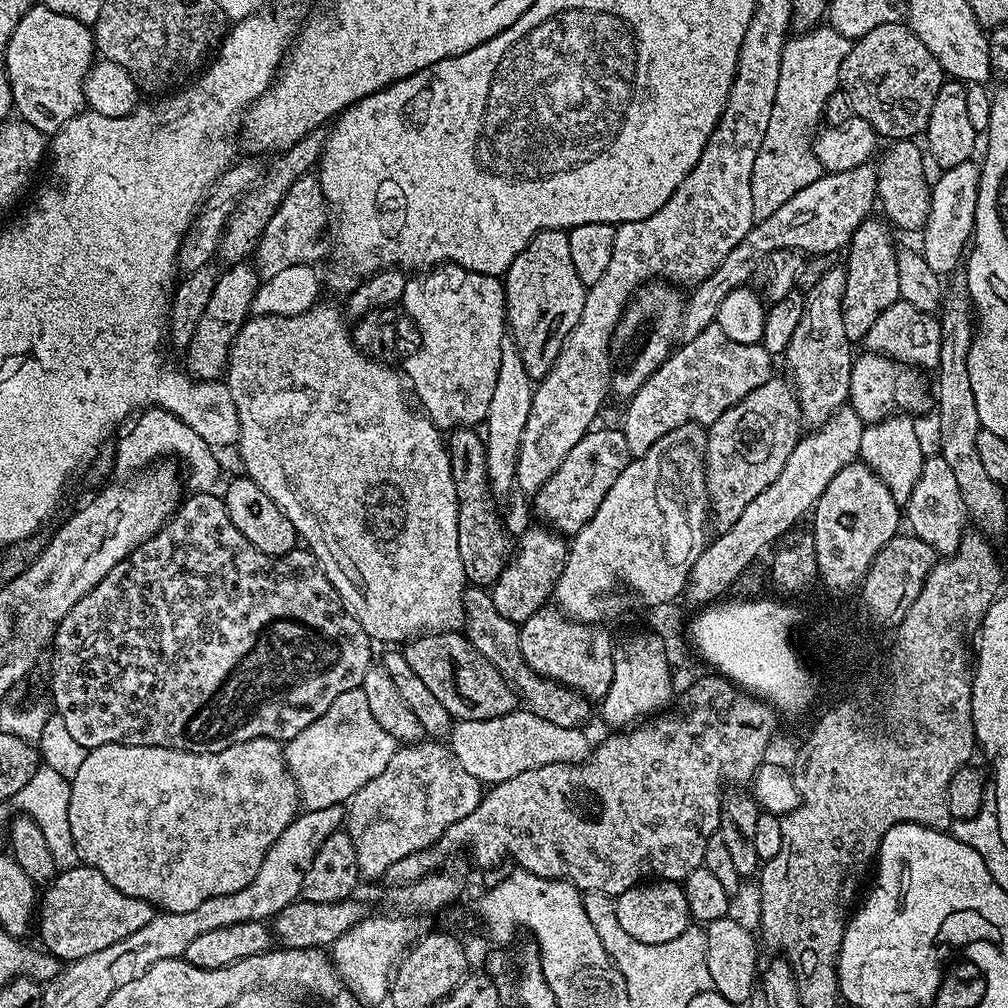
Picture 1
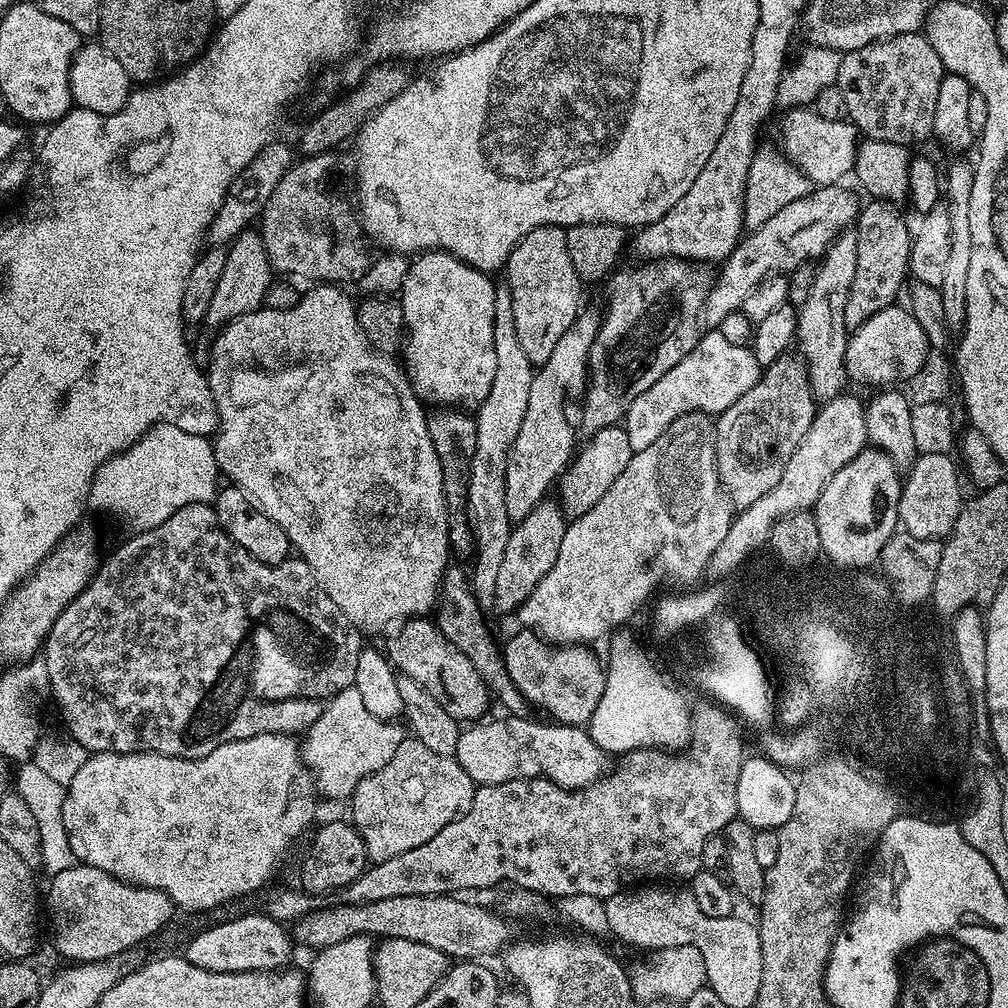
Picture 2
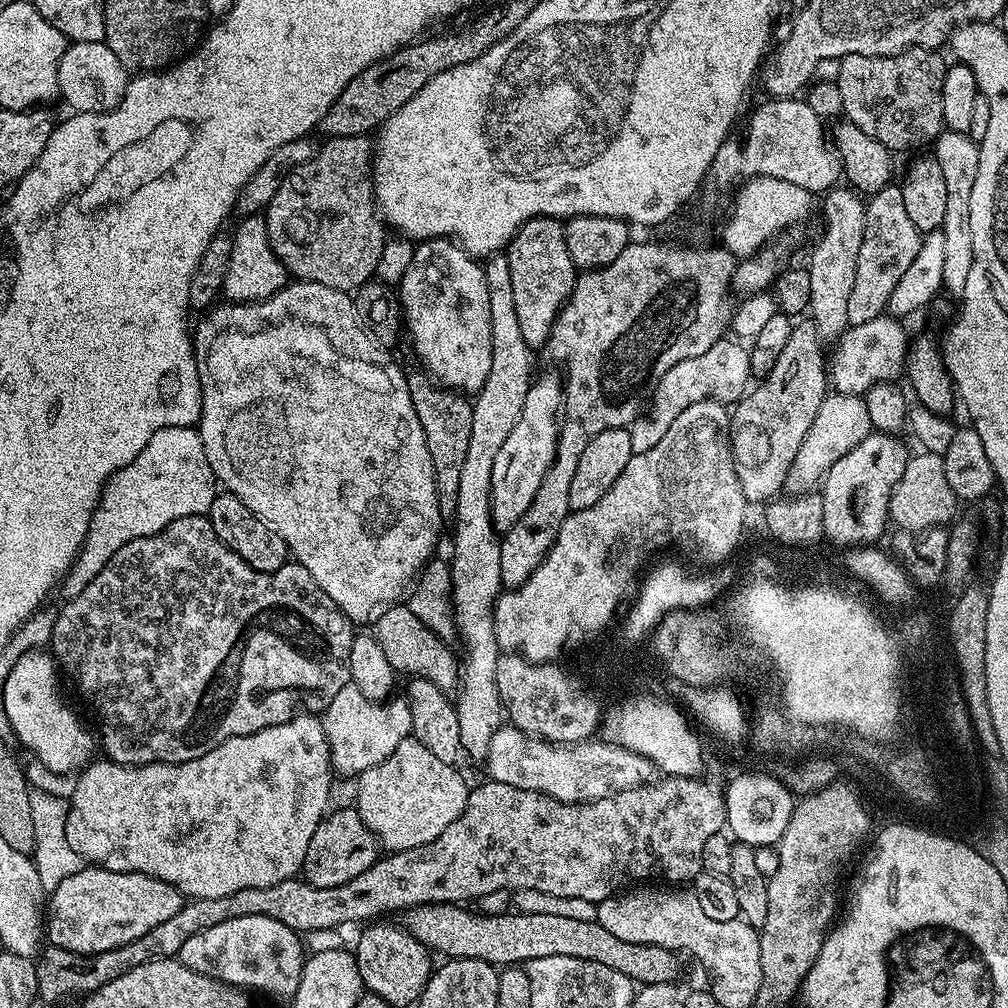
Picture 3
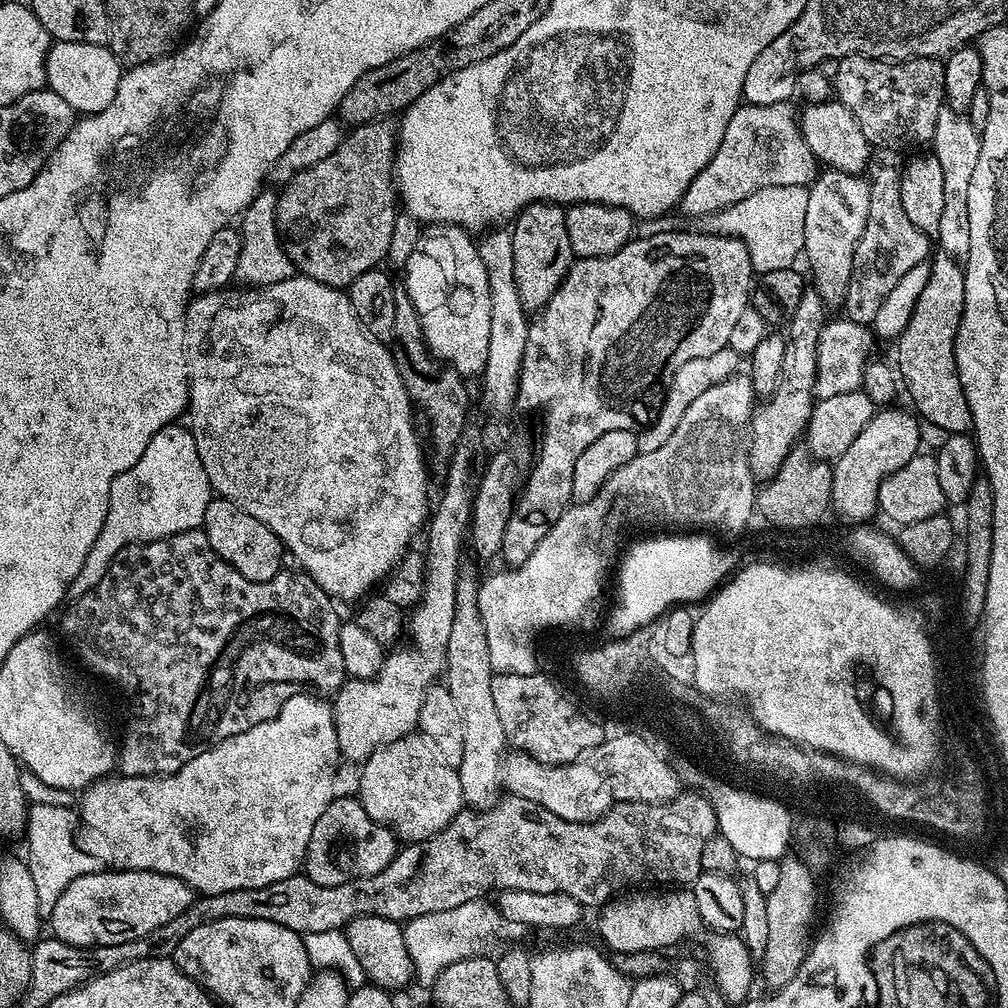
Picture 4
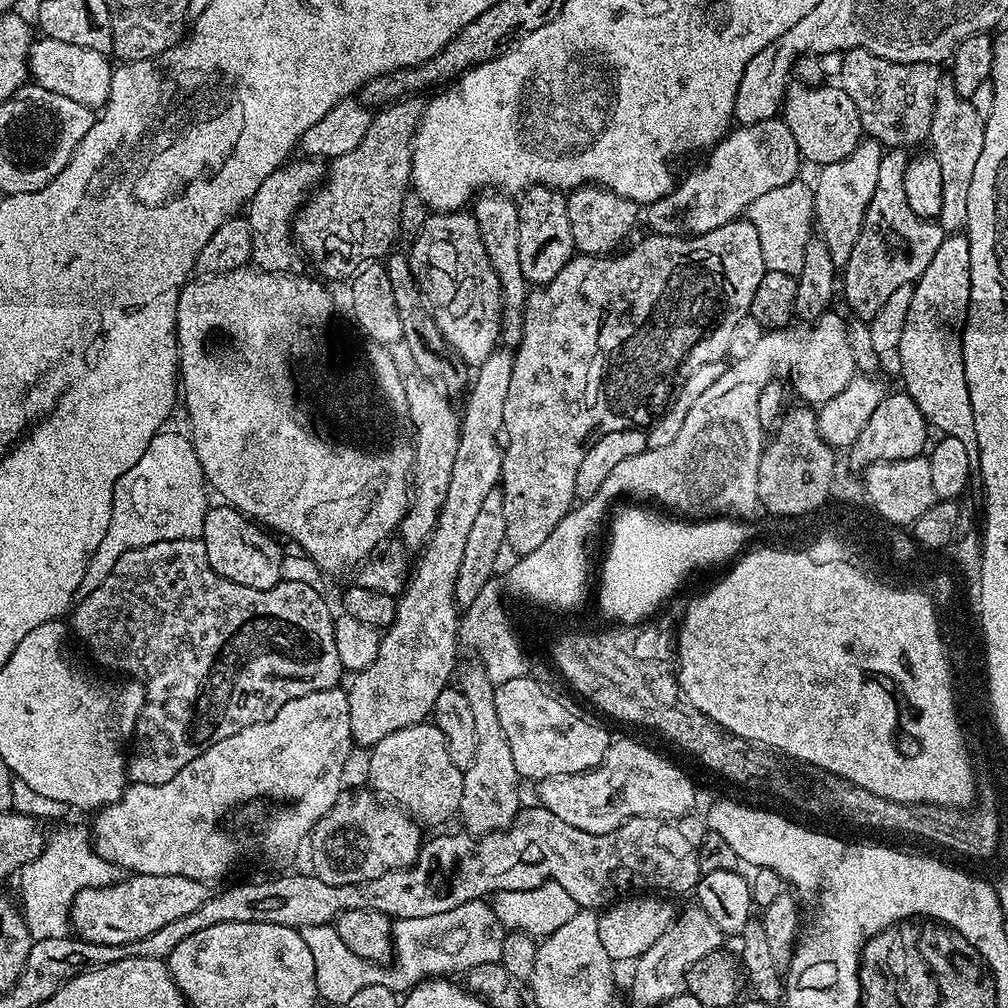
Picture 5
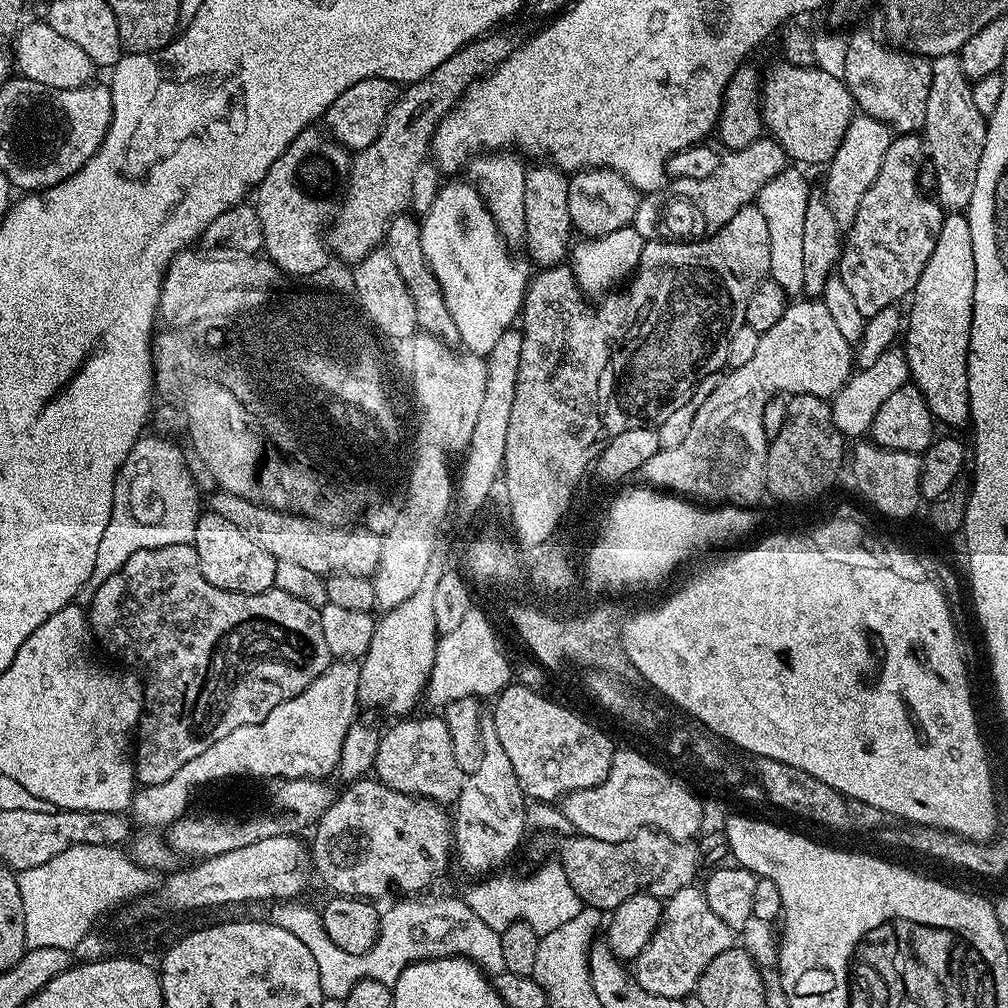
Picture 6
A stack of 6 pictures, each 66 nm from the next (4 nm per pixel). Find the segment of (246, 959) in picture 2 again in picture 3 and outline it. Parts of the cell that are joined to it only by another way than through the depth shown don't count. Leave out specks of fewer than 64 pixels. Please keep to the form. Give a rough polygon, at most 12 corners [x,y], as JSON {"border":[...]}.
{"border":[[250,914],[192,935],[178,959],[288,1002],[301,933]]}

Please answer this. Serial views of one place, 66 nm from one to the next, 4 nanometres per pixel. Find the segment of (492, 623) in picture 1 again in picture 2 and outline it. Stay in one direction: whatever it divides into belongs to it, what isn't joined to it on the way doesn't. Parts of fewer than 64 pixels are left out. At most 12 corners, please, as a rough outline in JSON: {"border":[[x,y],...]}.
{"border":[[444,571],[434,622],[508,712],[526,701],[467,571]]}

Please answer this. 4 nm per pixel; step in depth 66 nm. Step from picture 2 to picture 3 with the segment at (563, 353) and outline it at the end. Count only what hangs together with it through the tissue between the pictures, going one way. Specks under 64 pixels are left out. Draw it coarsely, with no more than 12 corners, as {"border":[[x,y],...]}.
{"border":[[559,375],[533,379],[490,474],[490,514],[507,532],[554,462]]}

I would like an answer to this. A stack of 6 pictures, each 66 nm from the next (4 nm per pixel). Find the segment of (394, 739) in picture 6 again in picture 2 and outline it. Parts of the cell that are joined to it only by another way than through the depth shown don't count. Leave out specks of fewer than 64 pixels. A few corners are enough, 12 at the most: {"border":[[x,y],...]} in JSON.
{"border":[[405,738],[358,782],[350,820],[372,864],[430,842],[477,785]]}

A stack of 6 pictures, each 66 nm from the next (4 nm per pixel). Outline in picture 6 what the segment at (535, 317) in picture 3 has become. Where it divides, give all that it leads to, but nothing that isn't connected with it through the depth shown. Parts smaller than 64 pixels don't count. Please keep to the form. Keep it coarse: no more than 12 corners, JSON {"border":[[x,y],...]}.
{"border":[[525,174],[527,259],[561,263],[574,240],[569,177]]}

